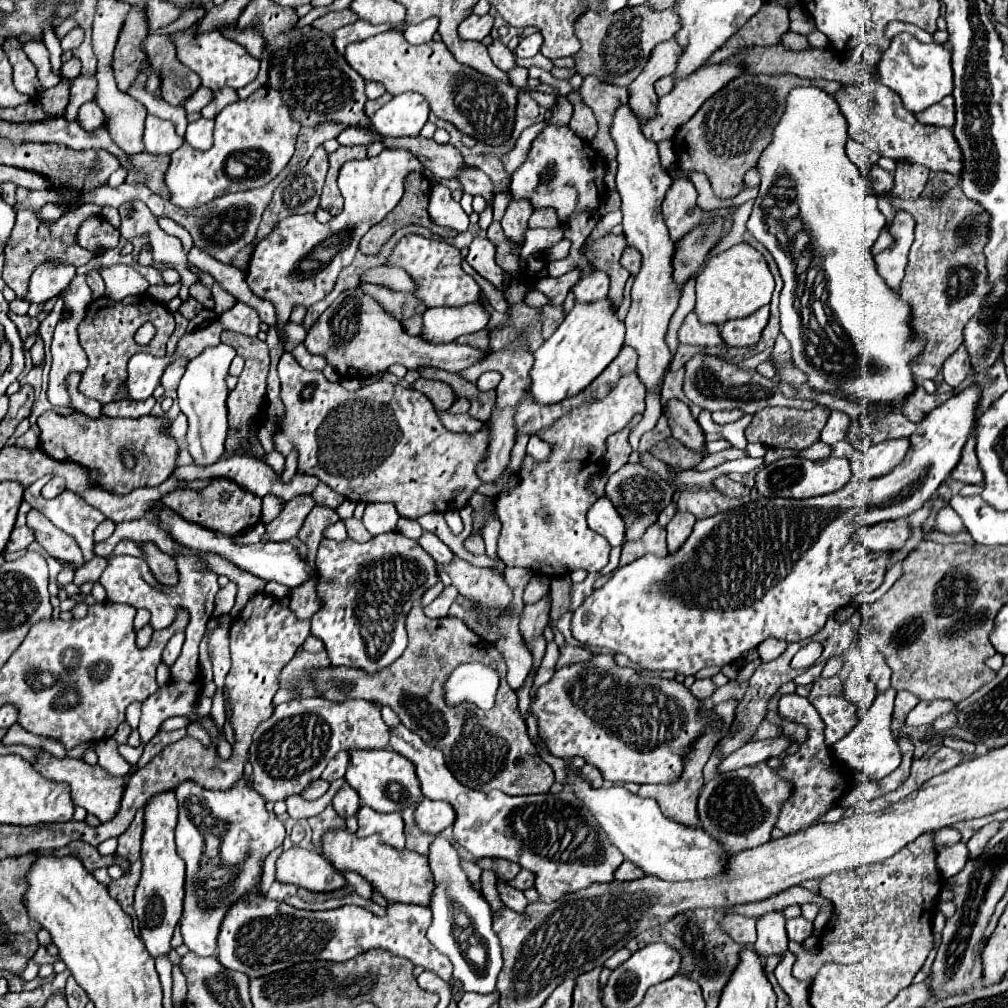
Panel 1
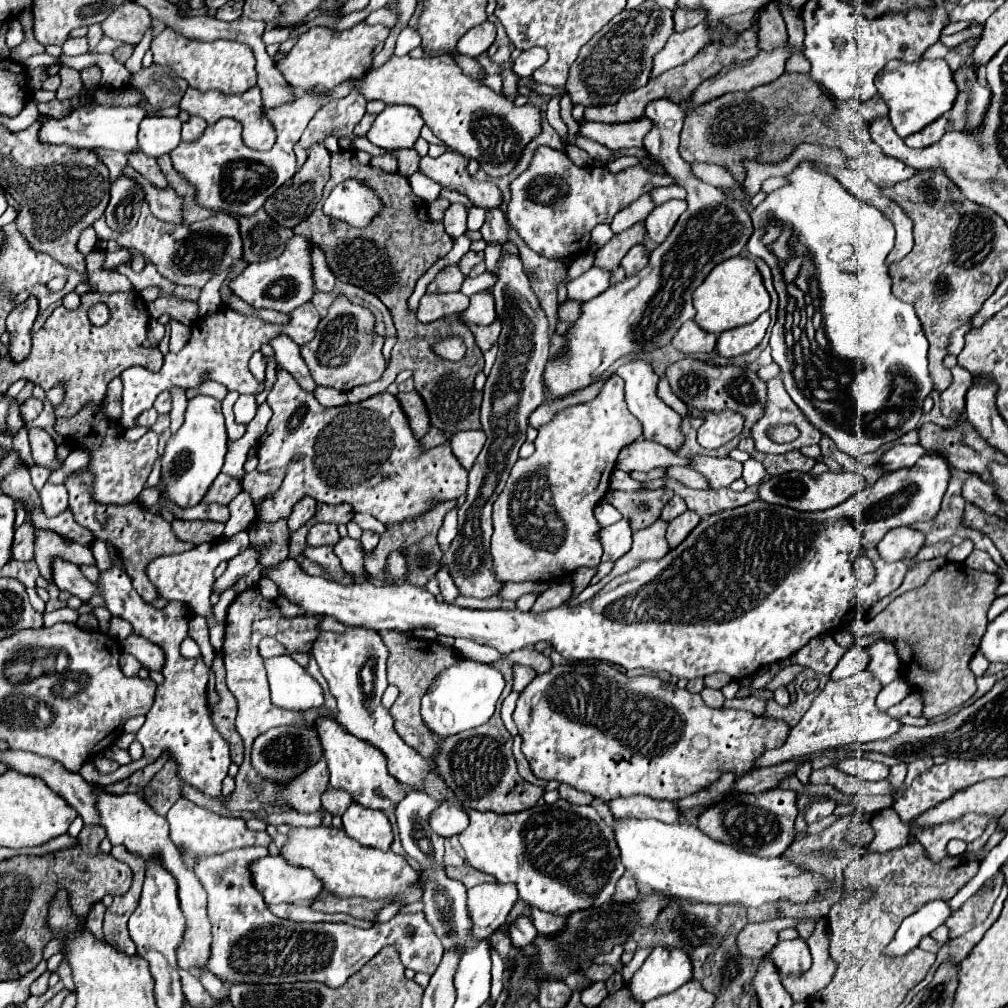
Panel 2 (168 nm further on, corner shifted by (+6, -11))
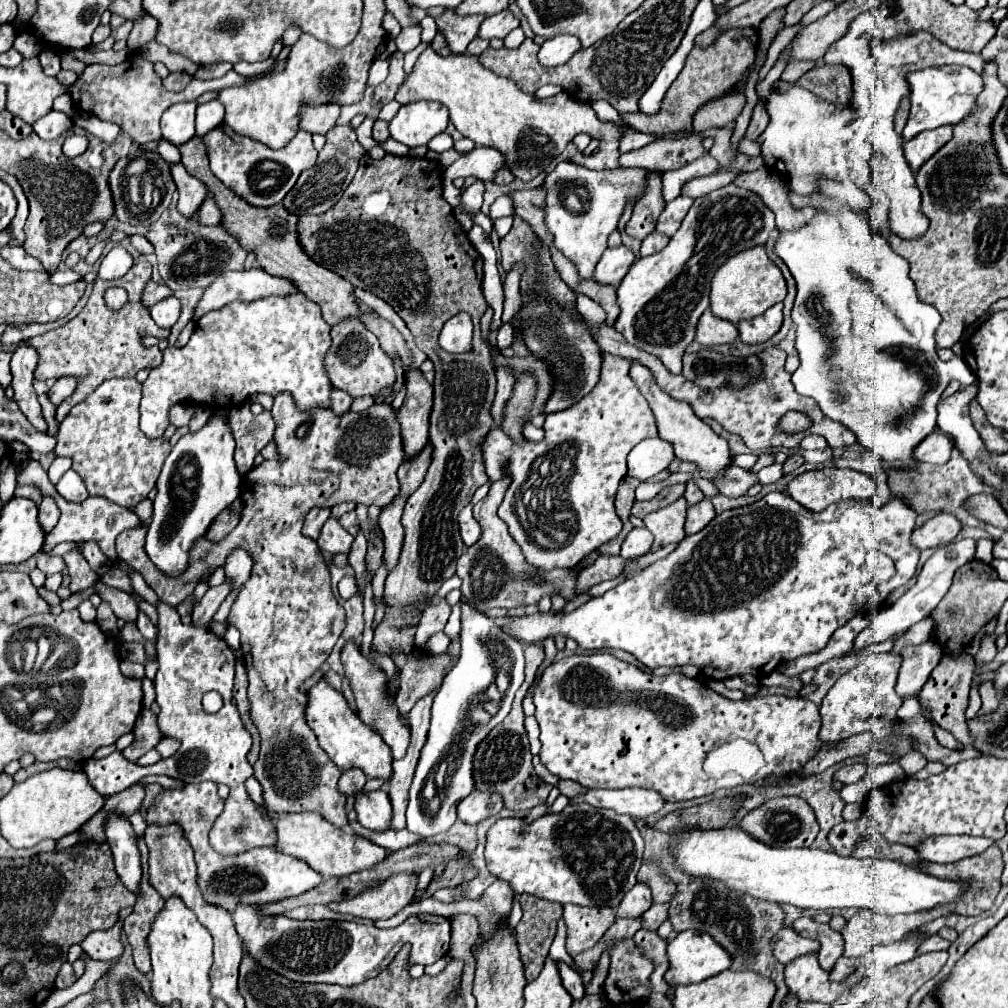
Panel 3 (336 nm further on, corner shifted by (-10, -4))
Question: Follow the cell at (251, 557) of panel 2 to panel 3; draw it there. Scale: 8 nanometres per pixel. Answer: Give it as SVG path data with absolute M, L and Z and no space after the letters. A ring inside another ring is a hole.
M226 582L220 584L220 586L216 586L216 588L210 588L210 590L204 594L204 598L200 600L200 604L194 606L194 610L192 610L192 624L206 628L208 622L212 620L214 612L218 610L218 606L220 606L220 604L224 602L224 598L228 596L228 592L230 592L230 584L226 584Z

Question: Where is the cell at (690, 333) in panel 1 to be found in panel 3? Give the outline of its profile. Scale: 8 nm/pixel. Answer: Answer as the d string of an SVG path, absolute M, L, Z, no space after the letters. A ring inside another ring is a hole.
M710 310L700 316L696 342L702 346L716 346L716 344L732 344L738 338L738 330L732 322L716 318Z

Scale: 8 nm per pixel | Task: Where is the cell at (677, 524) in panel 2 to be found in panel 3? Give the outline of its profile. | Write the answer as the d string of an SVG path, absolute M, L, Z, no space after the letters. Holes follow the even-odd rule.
M702 500L694 506L688 508L688 518L686 518L686 534L694 534L700 532L704 526L708 526L708 522L714 518L714 506L710 500Z

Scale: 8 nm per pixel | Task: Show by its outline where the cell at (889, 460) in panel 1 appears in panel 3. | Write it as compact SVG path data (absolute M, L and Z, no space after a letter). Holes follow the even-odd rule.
M932 432L928 438L924 438L924 442L918 444L918 448L914 450L914 458L920 462L940 466L940 464L948 462L952 448L954 448L952 438L948 438L946 434L940 434L940 432Z

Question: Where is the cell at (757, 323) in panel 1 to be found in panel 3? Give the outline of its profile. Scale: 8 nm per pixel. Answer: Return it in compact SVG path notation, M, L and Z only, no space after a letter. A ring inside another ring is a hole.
M782 302L774 304L766 314L752 318L752 320L742 320L736 324L738 336L746 344L762 344L770 340L782 326Z

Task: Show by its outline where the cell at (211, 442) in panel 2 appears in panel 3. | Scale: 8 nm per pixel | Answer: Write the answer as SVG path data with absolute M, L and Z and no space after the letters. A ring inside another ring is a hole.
M224 412L196 434L184 434L168 454L156 482L154 514L146 534L146 554L162 574L180 576L188 568L194 542L204 538L214 518L240 496L242 478L236 470L232 450L234 438Z

